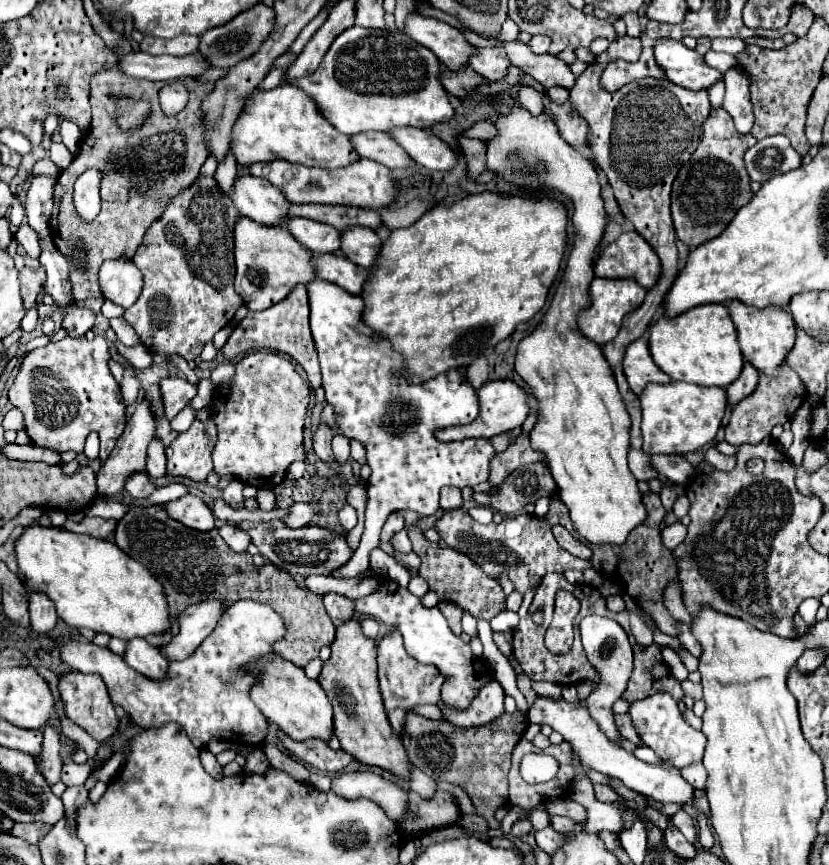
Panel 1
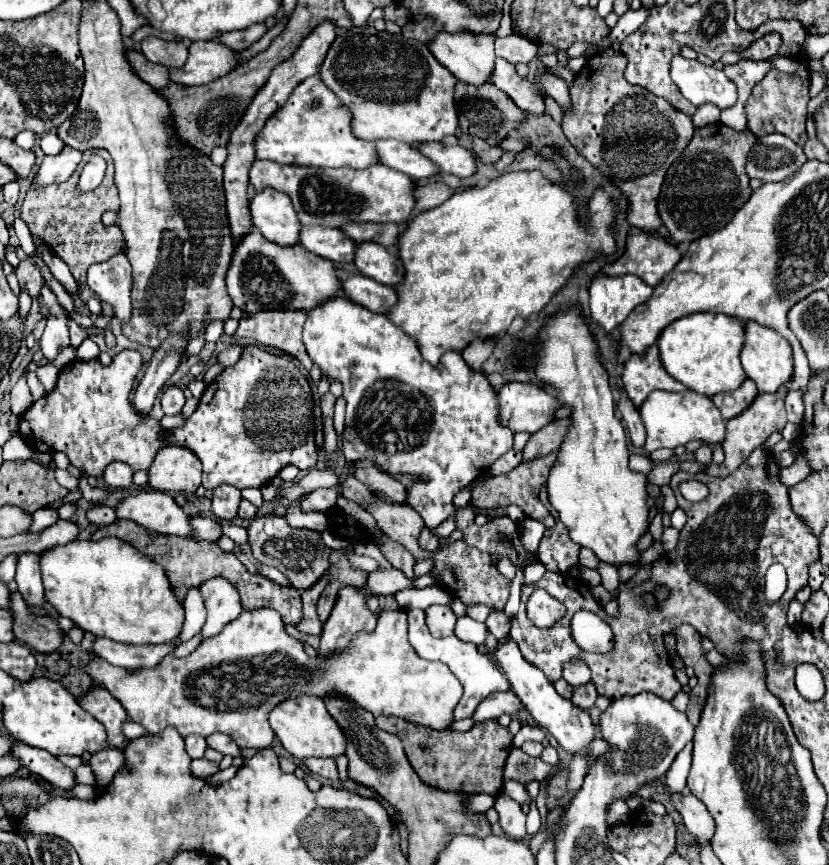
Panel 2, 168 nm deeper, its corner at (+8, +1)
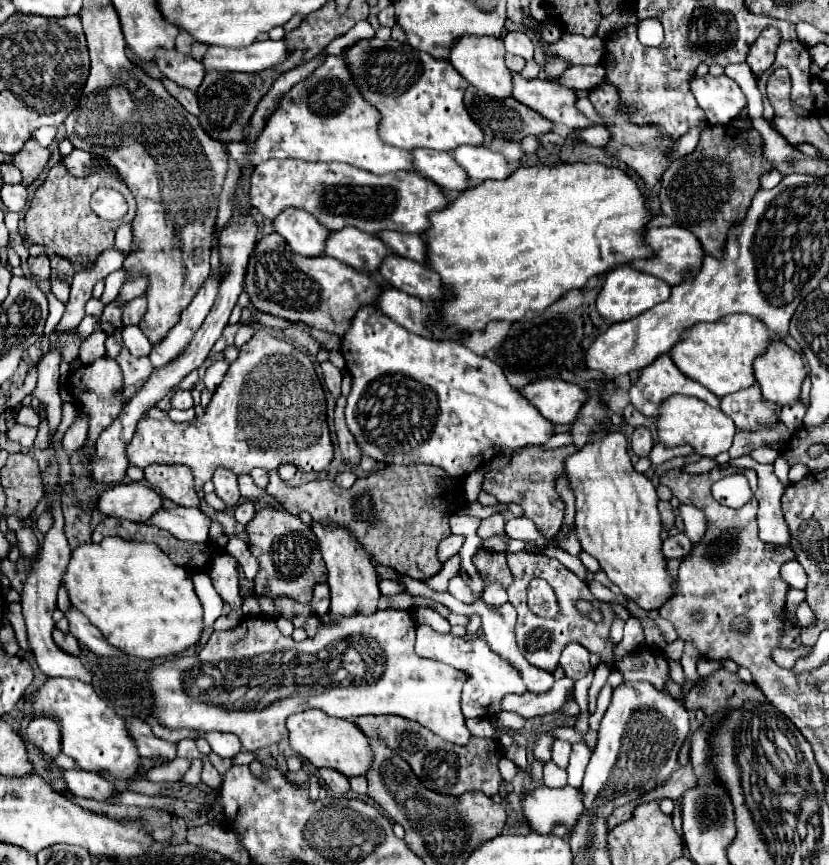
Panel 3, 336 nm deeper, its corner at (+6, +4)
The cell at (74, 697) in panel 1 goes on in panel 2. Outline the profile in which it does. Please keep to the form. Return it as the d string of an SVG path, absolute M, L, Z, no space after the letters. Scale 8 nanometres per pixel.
M93 687L81 699L81 705L85 705L85 709L93 717L97 717L97 721L101 721L105 725L105 731L107 731L107 737L109 737L107 739L109 745L119 749L119 751L125 751L127 737L123 735L121 725L125 721L129 721L129 715L123 709L123 705L107 689L101 689L101 687Z

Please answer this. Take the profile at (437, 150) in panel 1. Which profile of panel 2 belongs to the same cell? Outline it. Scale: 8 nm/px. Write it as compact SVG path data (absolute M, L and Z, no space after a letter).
M433 143L433 145L419 145L421 151L427 153L433 163L441 167L441 171L457 175L461 179L475 175L477 171L477 159L475 155L461 147L461 145L445 145L445 143Z

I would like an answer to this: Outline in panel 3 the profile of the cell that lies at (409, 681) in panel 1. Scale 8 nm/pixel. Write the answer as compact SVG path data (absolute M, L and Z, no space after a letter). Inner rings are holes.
M377 610L371 616L351 616L333 624L321 624L315 638L307 638L297 644L291 636L283 636L271 616L251 616L229 630L213 632L207 644L193 656L171 656L161 664L151 666L145 672L147 686L151 688L149 714L161 726L167 728L189 728L201 732L233 732L239 736L243 750L257 752L271 744L287 738L285 720L295 712L307 708L319 708L335 718L357 718L357 716L379 716L395 714L407 720L415 720L421 726L435 732L453 744L467 744L471 732L465 728L465 718L461 714L461 686L465 674L435 662L425 660L415 654L415 622L409 610ZM347 648L355 648L365 664L363 674L347 674L345 682L329 684L329 664L335 658L343 666L343 656Z

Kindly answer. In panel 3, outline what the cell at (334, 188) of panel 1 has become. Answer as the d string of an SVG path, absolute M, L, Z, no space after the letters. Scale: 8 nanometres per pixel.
M267 160L255 166L251 178L251 204L265 216L275 218L283 208L295 206L313 214L327 230L353 226L375 234L379 230L399 230L421 234L429 228L427 216L447 206L441 188L417 172L393 172L375 176L351 164L339 162L299 162Z

